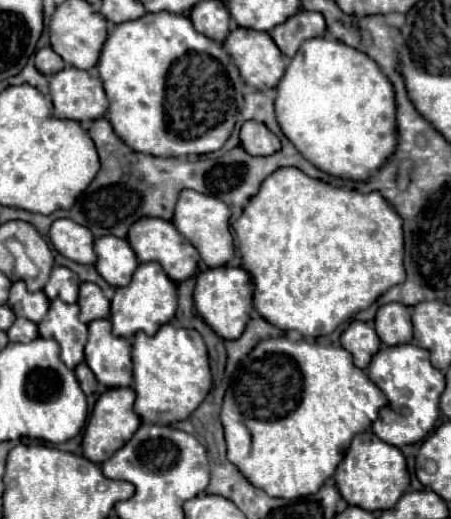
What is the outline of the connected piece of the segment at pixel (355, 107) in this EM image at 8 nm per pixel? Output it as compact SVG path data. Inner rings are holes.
M311 38L301 44L285 76L277 84L275 114L279 114L279 126L289 142L319 170L339 178L367 180L373 170L383 166L397 146L393 84L367 54L339 40Z

